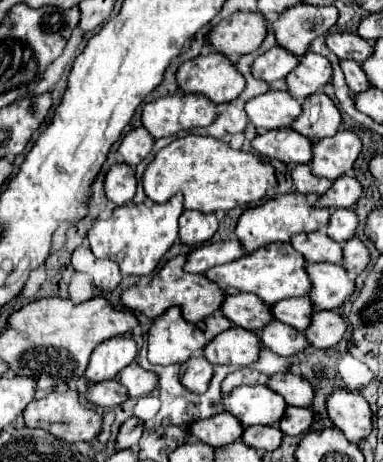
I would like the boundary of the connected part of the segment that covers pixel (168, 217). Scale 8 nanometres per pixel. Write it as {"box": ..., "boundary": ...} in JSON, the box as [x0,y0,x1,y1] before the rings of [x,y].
{"box":[87,194,183,274],"boundary":[[[175,194],[163,204],[123,204],[113,210],[107,220],[95,220],[87,238],[95,258],[113,260],[119,264],[123,274],[151,274],[163,254],[177,240],[177,220],[183,212],[183,194]]]}

